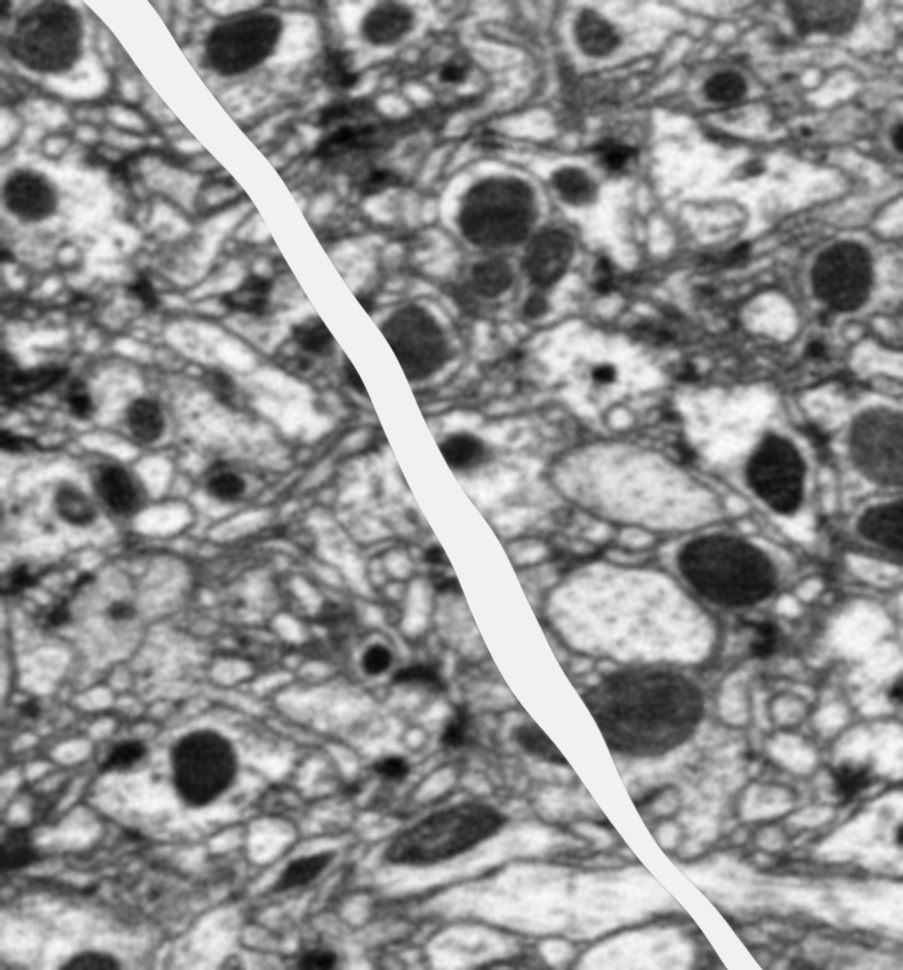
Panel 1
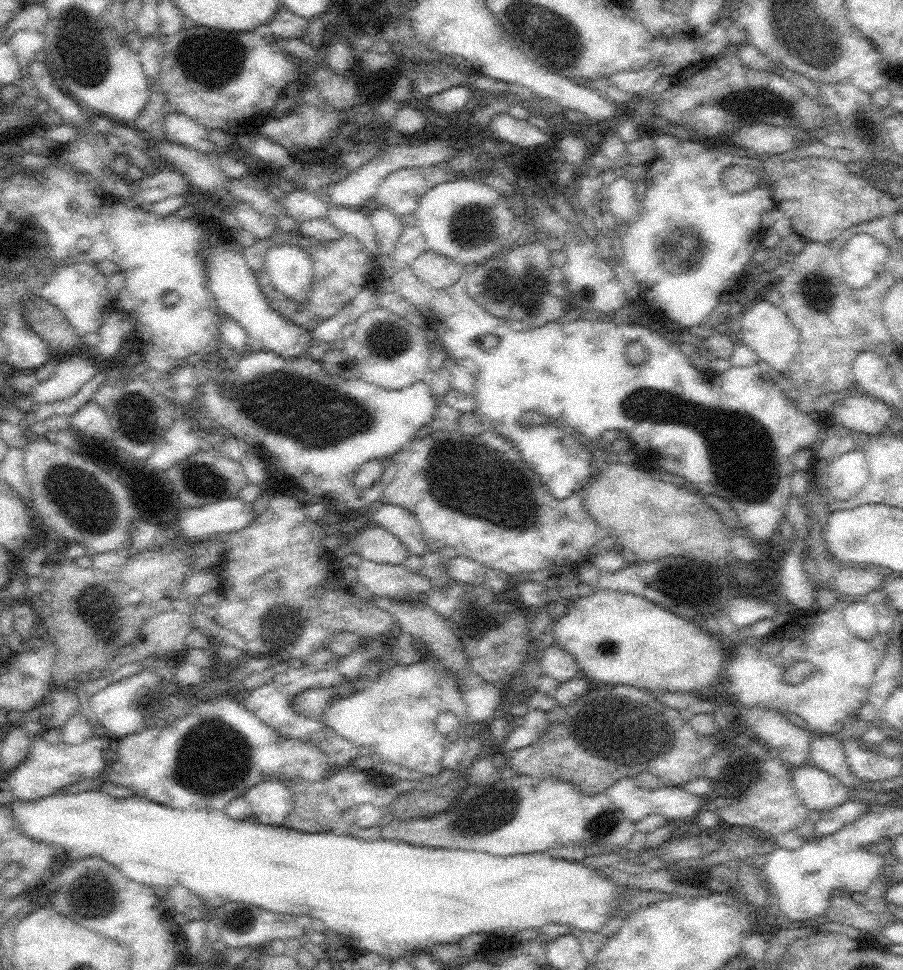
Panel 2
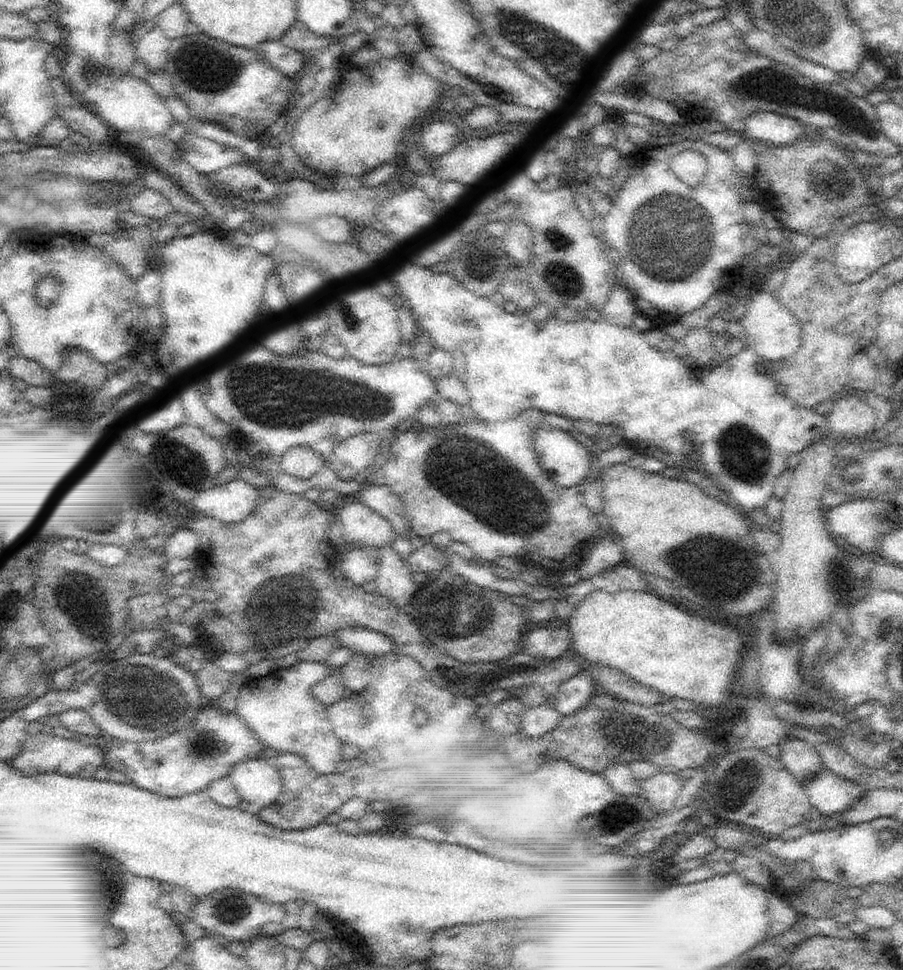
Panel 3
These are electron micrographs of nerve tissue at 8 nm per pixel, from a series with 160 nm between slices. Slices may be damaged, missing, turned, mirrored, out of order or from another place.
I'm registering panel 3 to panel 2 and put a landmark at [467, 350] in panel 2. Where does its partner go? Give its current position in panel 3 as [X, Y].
[449, 328]

